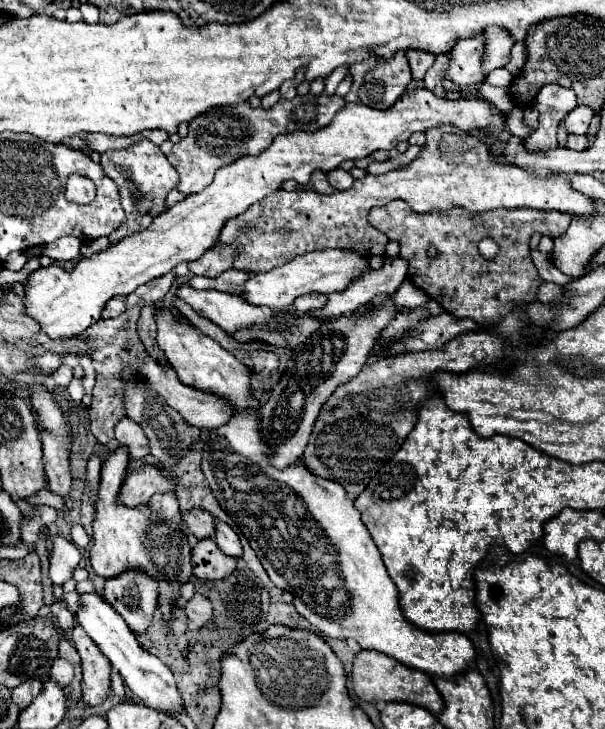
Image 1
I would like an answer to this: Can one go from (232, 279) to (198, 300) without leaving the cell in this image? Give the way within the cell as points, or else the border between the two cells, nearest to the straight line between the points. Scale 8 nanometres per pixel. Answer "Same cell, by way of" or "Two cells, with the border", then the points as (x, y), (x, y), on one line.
Two cells, with the border (188, 283), (197, 290), (213, 289), (216, 291), (221, 291), (222, 293), (229, 293), (230, 295), (242, 296)

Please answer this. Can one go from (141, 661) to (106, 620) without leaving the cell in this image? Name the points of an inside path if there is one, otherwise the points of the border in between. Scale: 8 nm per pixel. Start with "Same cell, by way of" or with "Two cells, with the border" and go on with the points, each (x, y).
Same cell, by way of (121, 632)

